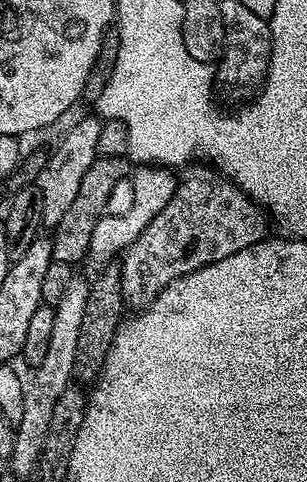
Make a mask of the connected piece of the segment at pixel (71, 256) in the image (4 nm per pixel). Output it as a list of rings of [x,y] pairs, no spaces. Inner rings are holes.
[[[99,156],[95,158],[92,168],[88,168],[88,172],[84,172],[84,180],[80,180],[80,189],[76,191],[76,197],[73,198],[68,212],[64,212],[60,224],[52,227],[50,243],[52,244],[54,261],[63,262],[74,268],[77,267],[77,262],[82,262],[85,258],[88,258],[90,245],[92,244],[92,232],[96,229],[96,224],[100,224],[100,220],[106,217],[108,213],[106,205],[109,204],[114,189],[122,181],[124,181],[123,183],[127,181],[126,162],[125,157],[108,158]]]

